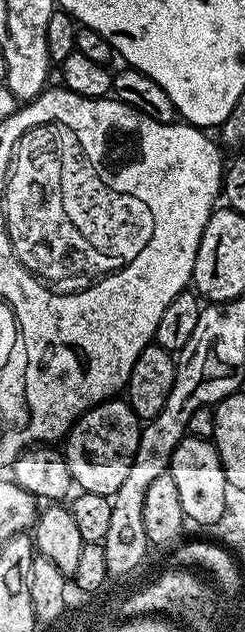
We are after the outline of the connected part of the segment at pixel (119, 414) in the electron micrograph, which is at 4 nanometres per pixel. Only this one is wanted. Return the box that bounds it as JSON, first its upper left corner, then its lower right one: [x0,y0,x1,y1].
[65,399,140,497]

